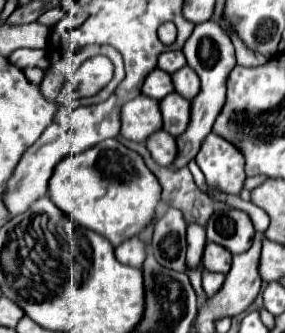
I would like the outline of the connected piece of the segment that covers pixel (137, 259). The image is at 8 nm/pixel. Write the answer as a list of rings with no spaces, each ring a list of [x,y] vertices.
[[[133,236],[115,248],[115,258],[121,264],[141,268],[143,260],[145,260],[145,244],[137,236]]]

